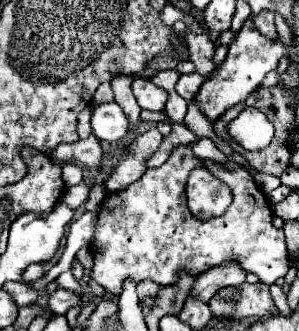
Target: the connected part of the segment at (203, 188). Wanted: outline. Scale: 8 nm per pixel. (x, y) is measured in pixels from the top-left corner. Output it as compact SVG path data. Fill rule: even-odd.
M199 165L189 175L187 199L189 199L189 211L199 221L209 221L209 219L221 217L227 211L232 202L232 194L230 188L222 181L210 174L208 178L205 167ZM219 205L225 205L225 209L215 209Z

